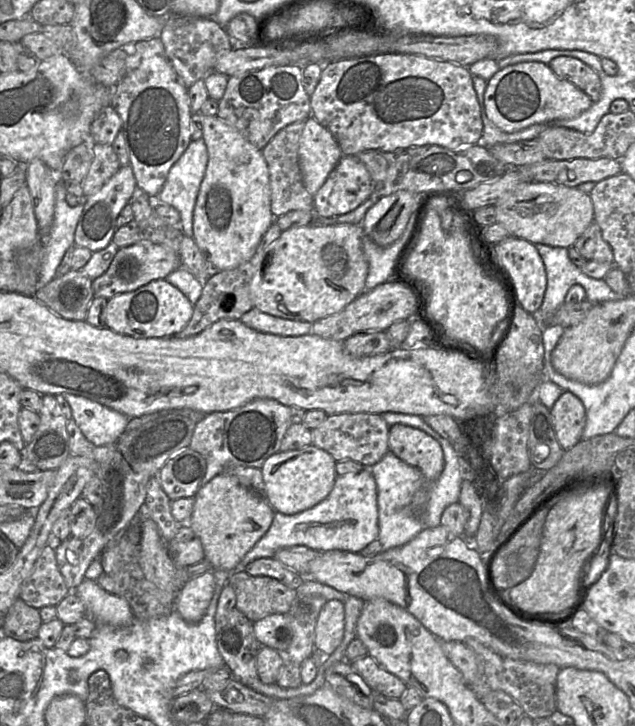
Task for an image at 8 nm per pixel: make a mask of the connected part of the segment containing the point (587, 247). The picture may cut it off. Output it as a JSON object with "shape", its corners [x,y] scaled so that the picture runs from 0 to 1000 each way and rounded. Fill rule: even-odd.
{"shape":[[[934,304],[902,337],[926,360],[969,364],[962,339],[951,331],[945,311]]]}

